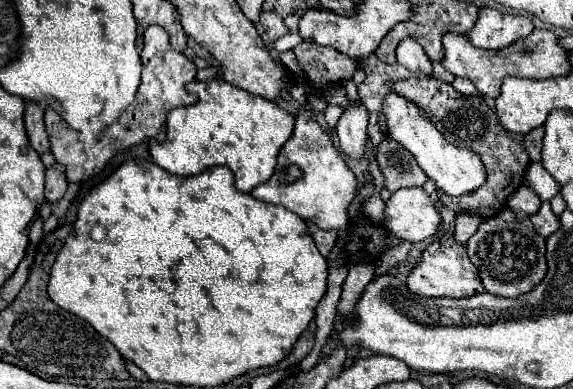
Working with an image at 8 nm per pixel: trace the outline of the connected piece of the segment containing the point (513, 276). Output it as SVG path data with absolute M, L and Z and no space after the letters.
M498 216L480 224L478 232L468 240L470 262L478 268L486 292L504 298L518 298L538 286L546 274L546 244L524 222L504 222Z

